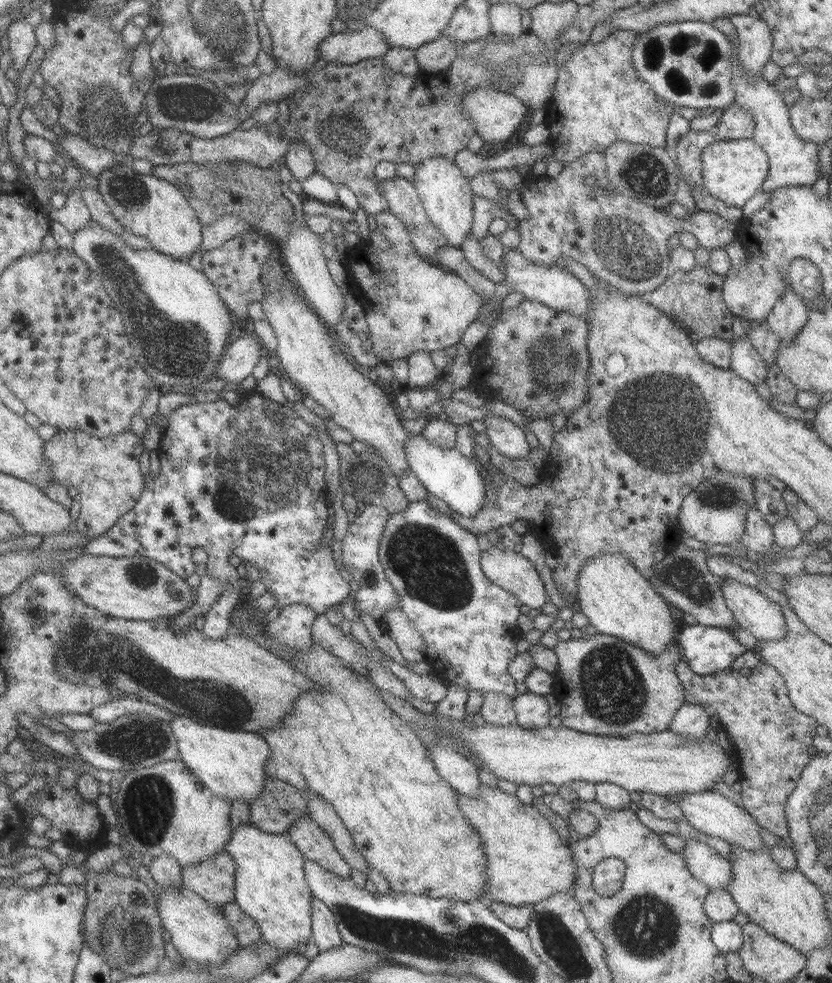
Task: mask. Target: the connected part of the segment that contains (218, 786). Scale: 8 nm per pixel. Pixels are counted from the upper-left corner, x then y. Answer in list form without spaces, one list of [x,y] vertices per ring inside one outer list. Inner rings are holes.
[[[175,715],[169,722],[172,732],[178,741],[178,751],[180,759],[184,761],[190,770],[202,780],[204,786],[210,789],[216,796],[223,799],[241,800],[250,804],[256,795],[261,793],[265,779],[264,765],[269,760],[270,747],[258,732],[232,732],[224,730],[222,727],[202,725],[191,718]]]

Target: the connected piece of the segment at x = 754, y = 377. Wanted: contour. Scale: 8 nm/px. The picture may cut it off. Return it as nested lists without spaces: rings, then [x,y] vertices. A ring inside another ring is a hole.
[[[744,334],[740,341],[734,341],[732,345],[731,369],[750,384],[759,385],[767,380],[767,366],[754,348],[749,336]]]

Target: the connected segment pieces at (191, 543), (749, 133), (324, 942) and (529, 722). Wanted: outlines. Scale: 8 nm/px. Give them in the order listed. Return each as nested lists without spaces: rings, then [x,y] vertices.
[[[256,391],[246,392],[236,404],[230,404],[220,399],[215,402],[204,401],[203,403],[194,402],[187,405],[179,405],[176,410],[172,411],[167,426],[162,429],[162,437],[157,455],[160,458],[161,464],[160,474],[156,478],[145,477],[146,486],[144,486],[144,492],[142,492],[142,496],[136,502],[135,507],[120,517],[119,521],[104,535],[92,537],[84,548],[86,552],[94,556],[129,557],[140,555],[141,557],[151,558],[152,560],[161,562],[172,572],[175,572],[184,579],[196,572],[196,565],[192,559],[192,550],[198,547],[203,548],[208,555],[206,562],[207,573],[215,579],[218,579],[223,586],[223,593],[220,595],[220,599],[204,615],[205,623],[201,631],[206,636],[221,639],[226,638],[232,632],[230,614],[240,604],[239,592],[242,588],[233,586],[240,570],[232,568],[228,563],[228,558],[231,556],[238,556],[242,560],[242,566],[246,562],[258,566],[267,592],[277,599],[275,606],[277,608],[283,609],[286,606],[290,606],[290,604],[304,604],[304,606],[312,608],[318,615],[325,614],[331,606],[333,608],[340,606],[344,598],[347,598],[352,590],[354,590],[355,586],[353,583],[347,582],[340,575],[340,570],[336,567],[336,559],[332,557],[333,551],[330,548],[331,544],[322,546],[323,534],[327,532],[327,527],[331,521],[331,510],[328,508],[329,491],[327,490],[324,479],[326,462],[324,453],[322,452],[322,442],[318,437],[318,432],[315,427],[308,424],[302,417],[299,417],[290,406],[270,400]]]
[[[732,104],[723,111],[722,118],[714,128],[716,138],[722,140],[752,139],[756,122],[750,110]]]
[[[312,895],[312,920],[313,942],[322,952],[342,946],[342,937],[338,930],[337,920],[334,913],[322,900]]]
[[[530,691],[513,698],[517,724],[526,729],[540,729],[550,722],[550,706],[544,696]]]

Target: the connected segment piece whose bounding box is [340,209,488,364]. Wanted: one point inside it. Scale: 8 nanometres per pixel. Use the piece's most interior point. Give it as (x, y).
(411, 305)

